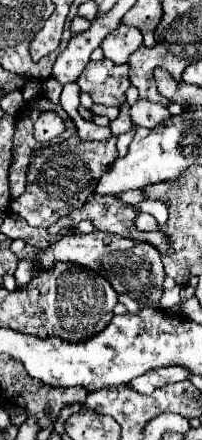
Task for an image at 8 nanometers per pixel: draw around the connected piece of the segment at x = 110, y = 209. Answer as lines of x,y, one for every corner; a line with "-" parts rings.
90,195
86,205
82,209
72,211
72,227
76,227
82,219
92,221
94,229
118,233
130,237
130,231
134,229
134,221
140,215
140,211
116,195

